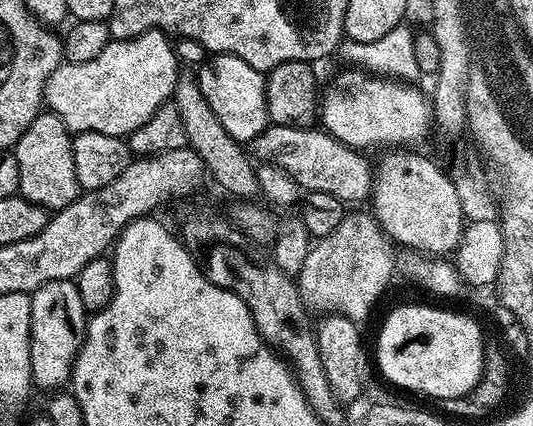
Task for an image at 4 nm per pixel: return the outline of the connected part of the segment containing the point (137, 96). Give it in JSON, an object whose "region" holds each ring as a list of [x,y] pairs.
{"region":[[[150,29],[139,37],[130,37],[127,41],[111,39],[108,47],[104,47],[100,55],[96,55],[96,59],[88,59],[88,63],[59,65],[56,71],[52,71],[46,84],[44,101],[49,112],[55,113],[74,135],[99,133],[129,138],[130,133],[136,131],[136,127],[144,127],[144,123],[148,123],[148,119],[156,115],[158,108],[173,98],[175,86],[180,81],[180,62],[174,53],[171,38],[166,37],[169,36],[163,30]]]}

